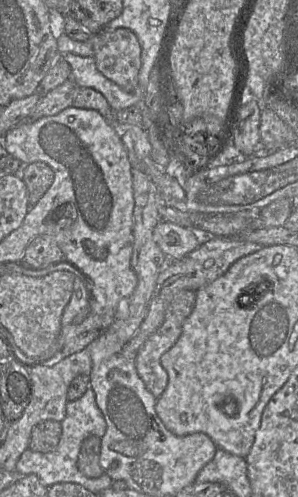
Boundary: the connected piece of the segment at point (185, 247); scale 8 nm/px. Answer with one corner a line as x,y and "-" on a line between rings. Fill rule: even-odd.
160,221
153,231
153,239
169,261
179,260
195,250
205,240
206,233
199,228
187,228
168,221

